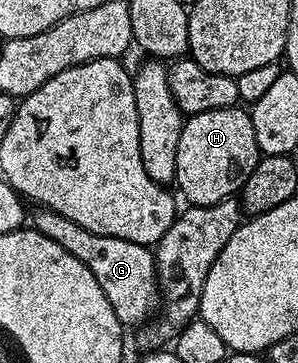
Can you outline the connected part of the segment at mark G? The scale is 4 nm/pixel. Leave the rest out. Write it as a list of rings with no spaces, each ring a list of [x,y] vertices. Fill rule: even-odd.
[[[46,208],[36,211],[34,229],[39,230],[41,236],[49,236],[49,240],[61,244],[65,252],[77,256],[77,260],[93,272],[97,284],[101,284],[101,292],[105,292],[105,300],[113,304],[113,312],[117,312],[117,320],[124,327],[138,327],[152,317],[161,290],[155,274],[155,252],[152,247],[133,244],[133,240],[121,240],[117,236],[89,232],[89,228],[81,228],[81,224],[73,224],[73,220]]]

